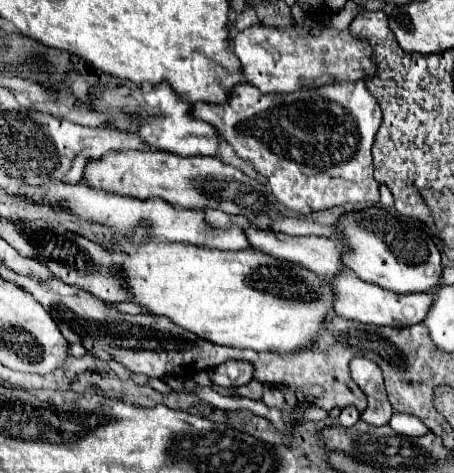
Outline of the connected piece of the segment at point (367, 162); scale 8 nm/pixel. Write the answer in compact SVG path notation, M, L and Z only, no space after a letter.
M365 81L325 85L289 95L261 93L257 87L239 83L227 103L195 103L191 117L213 125L239 157L253 161L261 177L269 181L277 201L293 213L307 215L311 211L321 211L343 203L379 203L379 183L373 177L371 145L381 125L381 109L365 87Z

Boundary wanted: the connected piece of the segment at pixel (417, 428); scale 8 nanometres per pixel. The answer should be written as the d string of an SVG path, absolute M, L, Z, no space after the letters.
M393 415L389 425L401 433L401 435L411 435L411 437L419 437L425 435L429 429L425 427L423 421L419 421L417 417L409 417L409 415Z

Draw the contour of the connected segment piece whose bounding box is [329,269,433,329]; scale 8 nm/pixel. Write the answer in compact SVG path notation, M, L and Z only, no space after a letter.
M343 269L337 277L329 281L337 293L335 313L345 315L347 319L369 323L369 325L387 325L387 327L397 327L397 329L407 327L407 325L417 325L427 317L431 309L431 301L433 301L431 293L409 293L409 295L391 293L387 289L381 289L375 283L367 283L359 279L351 269Z

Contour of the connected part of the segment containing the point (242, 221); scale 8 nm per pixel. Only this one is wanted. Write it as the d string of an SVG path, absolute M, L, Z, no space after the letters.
M205 211L207 213L207 219L213 223L213 225L217 225L217 227L229 227L229 225L239 225L239 227L243 227L243 229L247 229L249 227L249 221L245 219L245 217L235 217L235 215L227 215L227 213L223 213L223 211Z

